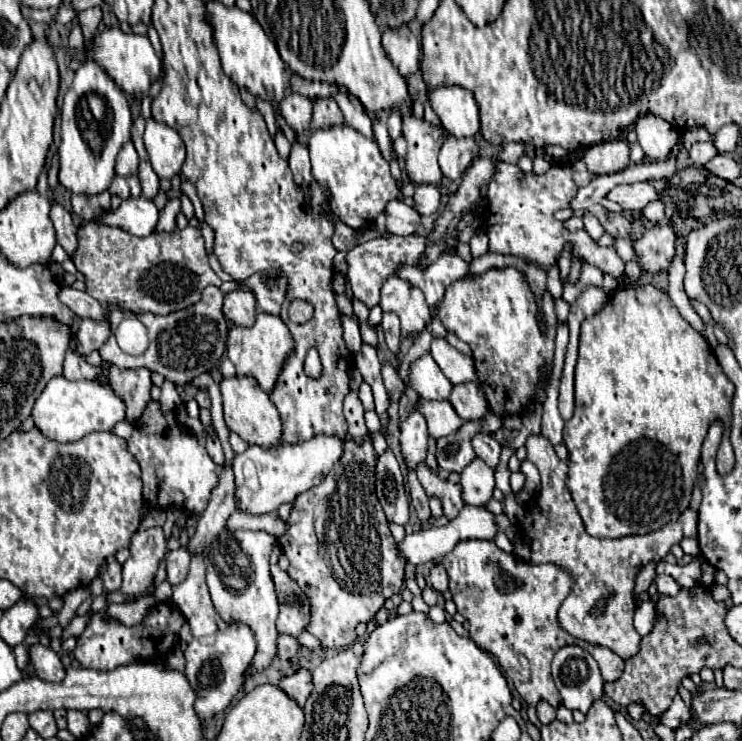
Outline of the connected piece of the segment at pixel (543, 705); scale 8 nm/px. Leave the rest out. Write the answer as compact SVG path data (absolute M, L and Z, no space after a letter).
M540 701L540 703L536 705L536 715L538 715L538 719L540 719L542 725L548 725L548 723L552 723L552 721L556 719L556 709L554 709L550 703Z

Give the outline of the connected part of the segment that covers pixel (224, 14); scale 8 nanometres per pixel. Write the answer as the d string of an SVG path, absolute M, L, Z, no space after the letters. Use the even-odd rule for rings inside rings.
M206 1L206 13L210 13L214 43L218 47L224 73L238 87L246 87L252 95L280 103L282 97L288 95L288 69L280 59L276 45L268 39L258 21L250 13L244 13L238 7L228 9L218 1Z

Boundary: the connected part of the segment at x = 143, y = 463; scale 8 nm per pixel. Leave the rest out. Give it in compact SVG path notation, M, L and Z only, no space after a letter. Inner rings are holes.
M150 403L142 415L142 421L134 425L134 433L128 439L128 451L140 463L144 499L150 507L178 507L194 515L204 513L222 467L210 459L206 447L196 435L178 429L174 413L162 415L160 405Z

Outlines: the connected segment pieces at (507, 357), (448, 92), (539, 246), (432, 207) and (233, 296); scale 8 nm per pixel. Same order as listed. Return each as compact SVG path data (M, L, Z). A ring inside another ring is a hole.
M490 269L482 277L456 281L446 289L444 299L438 303L438 319L450 333L456 333L472 347L472 357L478 371L480 389L484 391L490 409L500 417L522 415L534 399L534 385L540 375L540 365L552 365L556 315L554 299L544 293L542 319L538 319L538 305L528 289L522 273L516 269ZM540 323L546 329L540 329Z
M452 85L452 87L436 87L432 89L432 109L442 121L442 127L454 135L454 137L470 137L480 131L480 115L478 115L478 103L474 101L474 93L470 93L464 87Z
M502 163L502 179L490 181L488 189L488 215L482 229L488 235L488 253L514 255L526 263L536 263L542 271L550 271L562 255L564 247L572 247L572 259L590 263L602 273L622 277L624 261L616 255L614 247L600 247L586 231L570 231L554 217L556 211L570 207L570 197L578 187L572 181L572 169L554 165L548 173L522 173L516 165Z
M416 185L414 207L420 215L436 213L438 205L440 205L440 191L436 185Z
M230 291L224 297L224 317L236 325L252 327L256 319L256 299L250 291Z

